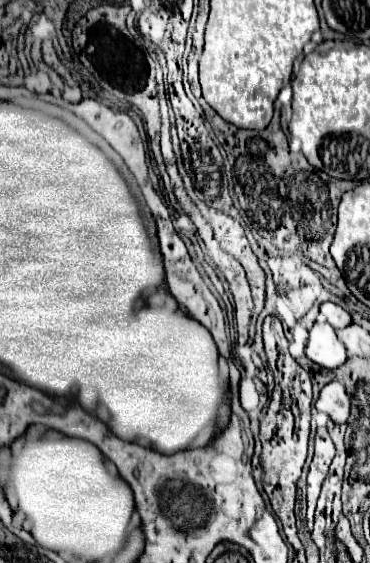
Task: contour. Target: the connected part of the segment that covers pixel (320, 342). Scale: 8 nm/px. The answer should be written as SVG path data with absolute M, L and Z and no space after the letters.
M317 321L309 329L309 341L307 341L307 347L305 347L305 355L313 363L317 363L319 367L325 367L325 369L337 369L347 359L345 347L337 339L335 329L325 321Z

